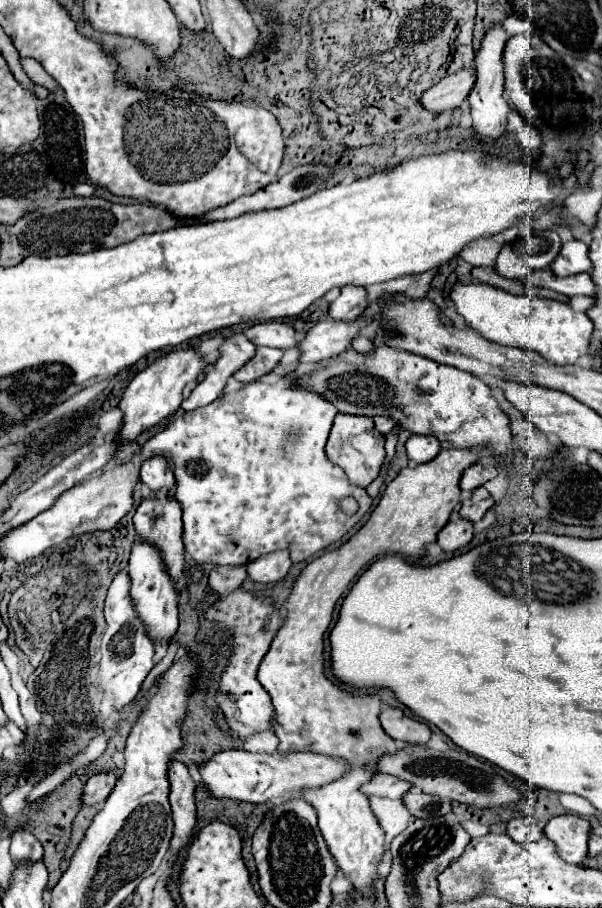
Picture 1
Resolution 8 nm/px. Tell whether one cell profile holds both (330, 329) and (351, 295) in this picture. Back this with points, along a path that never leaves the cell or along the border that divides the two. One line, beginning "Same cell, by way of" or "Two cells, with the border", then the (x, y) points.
Two cells, with the border (326, 318), (350, 323), (361, 317)

